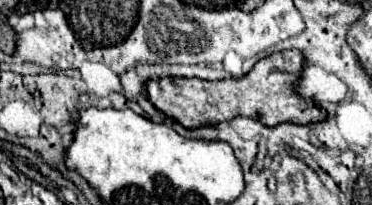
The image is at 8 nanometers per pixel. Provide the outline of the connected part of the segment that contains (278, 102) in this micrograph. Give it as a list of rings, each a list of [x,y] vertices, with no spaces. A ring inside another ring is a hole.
[[[290,49],[282,53],[272,53],[266,59],[258,61],[252,67],[252,71],[242,79],[224,79],[224,81],[202,81],[202,79],[182,79],[182,77],[158,79],[146,83],[146,93],[150,103],[158,111],[176,119],[186,129],[216,125],[222,121],[230,121],[238,115],[246,115],[268,127],[280,123],[296,123],[296,125],[320,123],[328,117],[326,111],[306,101],[294,89],[294,85],[302,77],[304,67],[306,59],[302,57],[302,53],[298,53],[298,49]]]

